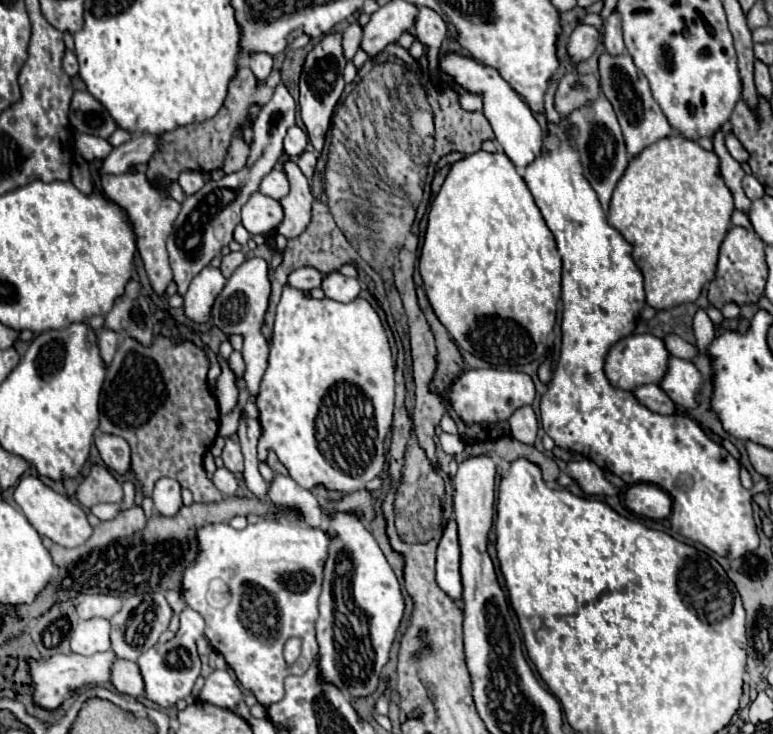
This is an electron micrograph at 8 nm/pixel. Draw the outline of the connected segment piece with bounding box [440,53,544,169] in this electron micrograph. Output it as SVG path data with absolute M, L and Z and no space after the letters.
M456 53L442 57L440 67L448 75L452 75L460 87L468 89L470 93L482 93L482 97L484 97L484 109L482 111L494 129L496 141L500 143L500 147L504 149L508 159L518 169L528 167L536 157L542 155L542 151L544 151L544 129L534 119L530 107L514 93L514 89L502 79L502 75L494 67L486 67L474 59L466 59L466 57L460 57Z

